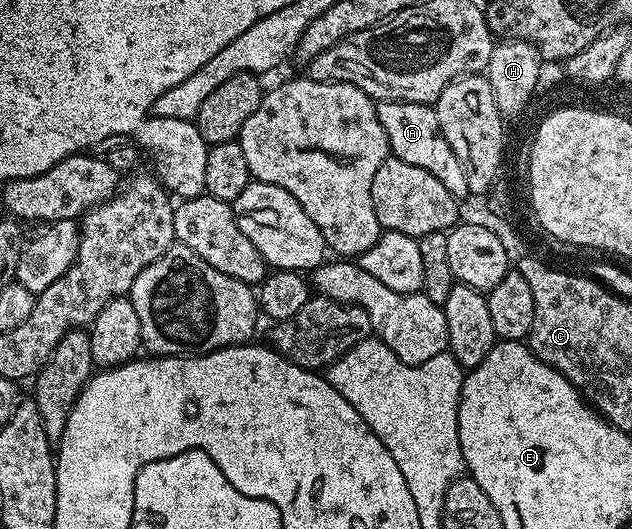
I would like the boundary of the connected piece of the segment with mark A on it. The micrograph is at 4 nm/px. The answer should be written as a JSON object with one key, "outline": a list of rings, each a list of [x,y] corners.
{"outline":[[[397,99],[380,101],[376,103],[378,121],[382,121],[382,129],[386,129],[389,152],[395,158],[406,161],[406,165],[418,165],[418,169],[426,169],[450,189],[450,193],[457,197],[469,194],[466,185],[466,173],[442,129],[438,125],[435,110],[427,103],[403,103]]]}

